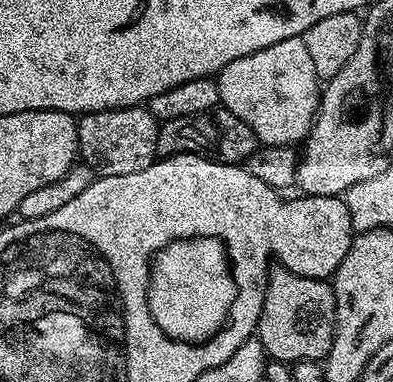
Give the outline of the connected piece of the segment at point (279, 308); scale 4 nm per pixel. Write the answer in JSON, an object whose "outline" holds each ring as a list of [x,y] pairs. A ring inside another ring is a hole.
{"outline":[[[273,267],[264,291],[258,339],[273,361],[323,361],[336,333],[336,295],[327,279]]]}

